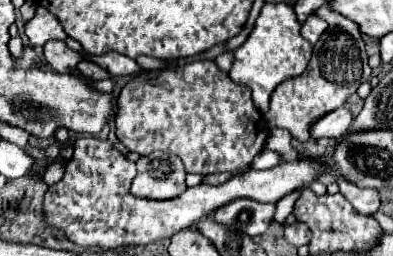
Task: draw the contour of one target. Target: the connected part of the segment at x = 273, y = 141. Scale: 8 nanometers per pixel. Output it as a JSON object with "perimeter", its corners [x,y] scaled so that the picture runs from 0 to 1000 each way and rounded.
{"perimeter":[[[697,500],[684,512],[677,582],[692,574],[697,590],[718,598],[728,629],[763,629],[768,613],[740,570],[743,527],[735,512],[715,500]]]}

